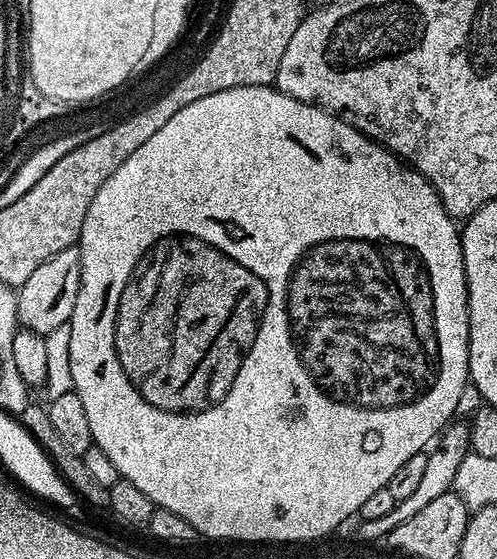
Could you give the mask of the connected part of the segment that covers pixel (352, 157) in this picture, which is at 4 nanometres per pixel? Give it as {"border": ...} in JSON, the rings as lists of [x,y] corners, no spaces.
{"border":[[[273,85],[241,86],[228,88],[224,92],[212,92],[212,96],[203,96],[192,104],[184,104],[164,128],[158,129],[104,184],[100,184],[100,192],[92,196],[92,204],[88,204],[88,216],[84,216],[84,228],[80,228],[80,236],[76,243],[79,250],[80,292],[76,296],[76,308],[72,308],[71,344],[69,359],[71,360],[71,384],[76,396],[84,403],[84,412],[88,416],[88,425],[92,428],[94,445],[99,446],[116,464],[119,478],[126,478],[148,500],[154,502],[159,510],[176,512],[192,528],[198,530],[205,538],[235,538],[238,542],[310,542],[313,538],[322,538],[330,534],[341,522],[346,522],[357,515],[360,504],[380,492],[380,488],[389,486],[394,475],[412,456],[423,453],[450,425],[458,405],[462,402],[462,393],[470,382],[468,368],[468,288],[466,287],[466,269],[464,268],[464,252],[460,226],[451,218],[440,196],[432,188],[432,184],[419,170],[402,161],[391,150],[364,136],[356,128],[352,128],[335,114],[329,114],[318,106],[296,100]]]}

